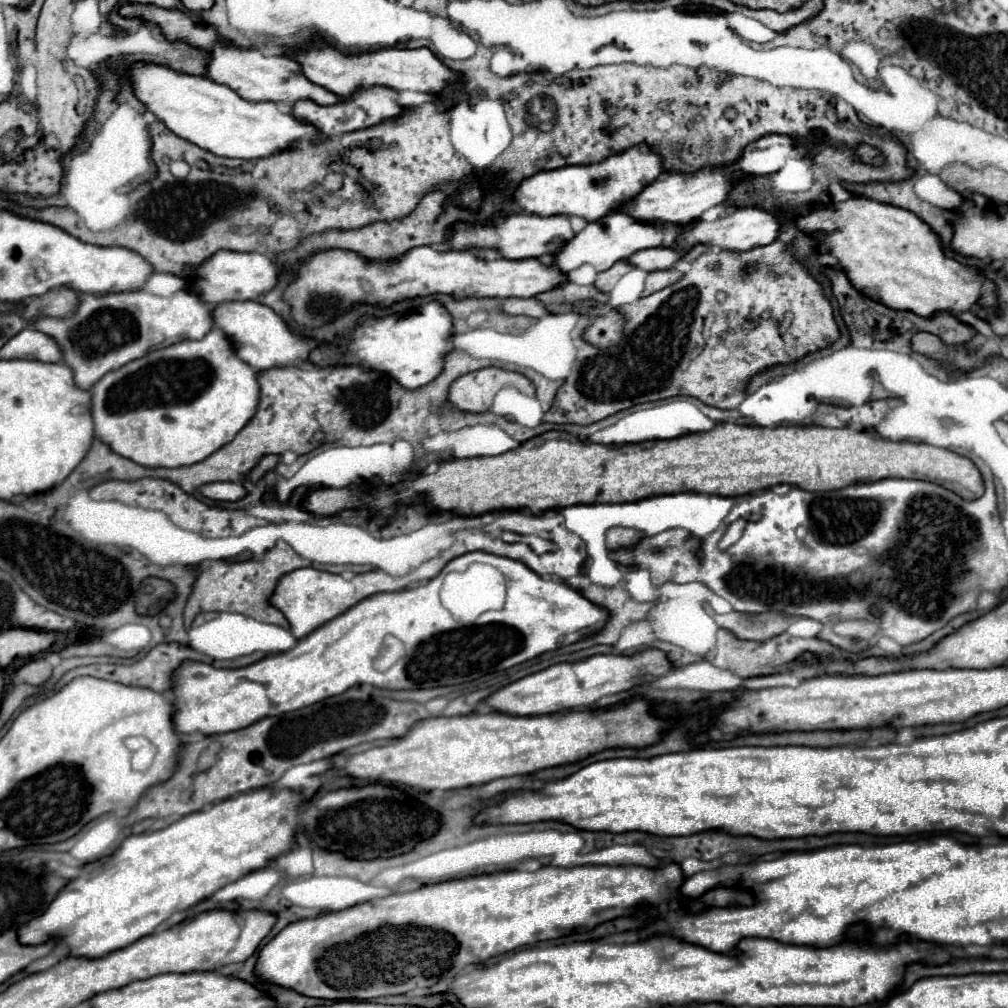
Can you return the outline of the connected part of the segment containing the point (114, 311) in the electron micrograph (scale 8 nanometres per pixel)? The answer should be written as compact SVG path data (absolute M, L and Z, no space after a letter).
M144 289L140 291L124 291L124 293L108 293L108 295L86 295L80 293L80 307L68 319L36 319L34 329L52 335L64 353L64 363L74 371L74 381L80 389L90 389L96 381L100 381L108 371L120 369L124 363L132 359L140 359L154 345L164 341L164 347L184 341L184 339L202 339L212 327L212 305L204 303L198 293L184 289L174 293L172 297L158 297Z

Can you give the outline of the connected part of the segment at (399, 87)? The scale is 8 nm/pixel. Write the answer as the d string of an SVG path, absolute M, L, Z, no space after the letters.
M316 41L318 45L308 51L300 51L298 57L294 57L300 65L304 75L320 85L326 87L328 91L350 97L360 89L374 87L374 85L384 85L396 91L424 91L430 95L440 95L446 85L462 81L462 75L458 71L452 71L446 67L430 49L380 49L372 53L362 53L362 55L344 55L336 51L330 45L324 45L322 41Z

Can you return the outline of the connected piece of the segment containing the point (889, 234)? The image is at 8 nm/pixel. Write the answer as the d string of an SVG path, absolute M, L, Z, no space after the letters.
M850 197L844 203L836 205L824 205L814 211L810 211L804 217L796 219L796 225L822 241L824 247L828 247L838 259L840 267L848 273L852 285L864 293L866 297L900 311L912 311L920 317L936 315L936 311L972 311L978 313L980 309L996 309L998 311L998 289L994 281L986 279L978 271L970 271L966 265L958 263L956 259L950 259L944 255L940 239L936 239L936 233L924 223L918 215L912 215L912 211L904 211L902 207L892 207L886 203L876 203L872 199L856 199Z

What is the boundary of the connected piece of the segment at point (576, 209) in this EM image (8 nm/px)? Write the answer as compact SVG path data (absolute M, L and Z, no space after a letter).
M638 143L622 153L610 155L600 163L540 171L520 183L520 187L516 189L516 203L524 211L536 215L578 215L586 221L596 221L620 209L626 201L634 199L648 183L656 181L662 175L662 167L662 155L654 149L648 149L646 143Z

